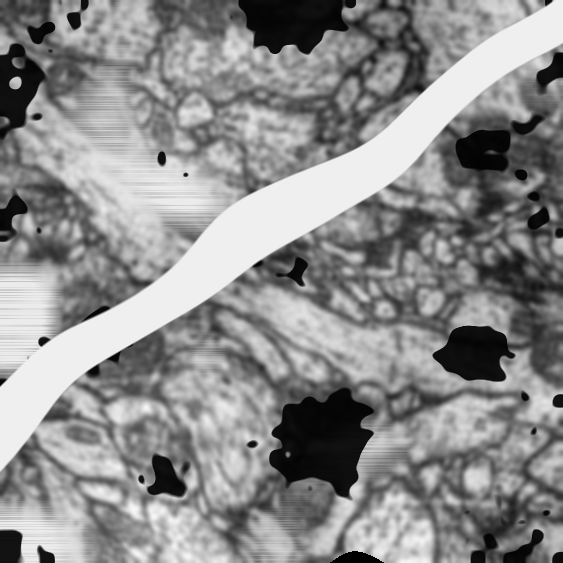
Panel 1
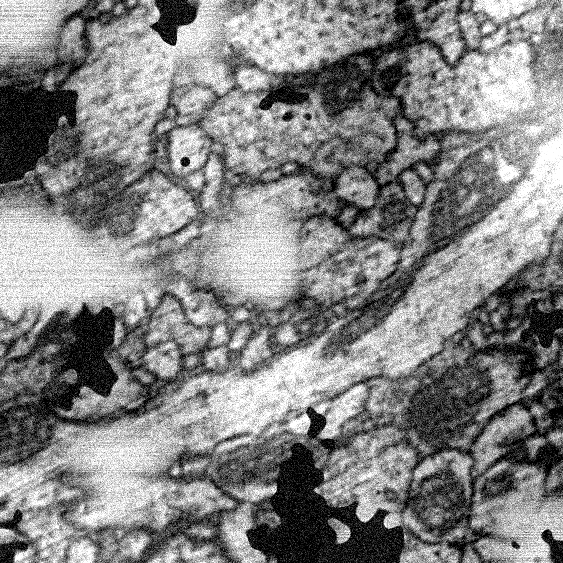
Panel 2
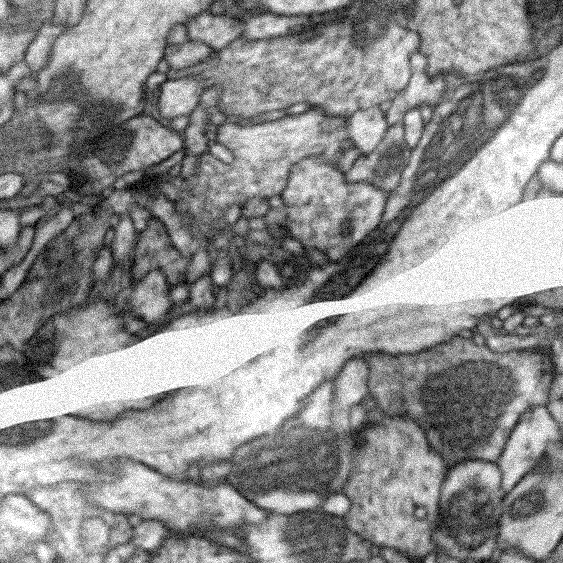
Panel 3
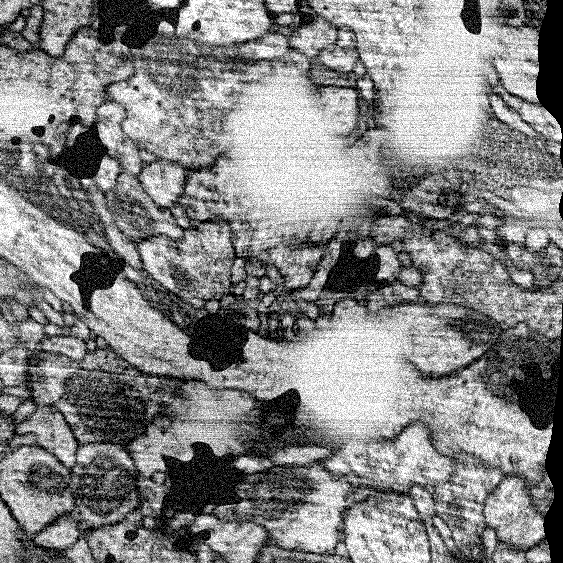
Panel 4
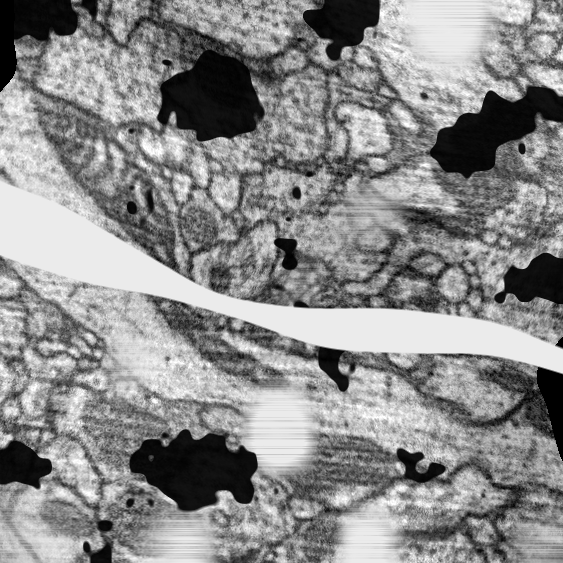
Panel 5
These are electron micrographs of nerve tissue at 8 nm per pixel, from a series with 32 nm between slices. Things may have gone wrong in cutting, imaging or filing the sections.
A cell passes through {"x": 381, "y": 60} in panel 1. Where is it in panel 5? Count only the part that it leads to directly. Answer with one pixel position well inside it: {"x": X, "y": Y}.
{"x": 370, "y": 138}

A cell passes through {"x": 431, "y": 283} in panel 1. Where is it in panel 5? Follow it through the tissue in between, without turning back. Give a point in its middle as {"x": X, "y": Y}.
{"x": 412, "y": 288}

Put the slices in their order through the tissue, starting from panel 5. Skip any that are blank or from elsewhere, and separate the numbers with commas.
5, 4, 3, 2, 1

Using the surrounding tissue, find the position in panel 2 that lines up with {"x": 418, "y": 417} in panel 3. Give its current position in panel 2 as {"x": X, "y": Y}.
{"x": 403, "y": 423}

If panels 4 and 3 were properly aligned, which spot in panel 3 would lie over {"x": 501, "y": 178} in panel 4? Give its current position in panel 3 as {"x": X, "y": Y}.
{"x": 28, "y": 164}

